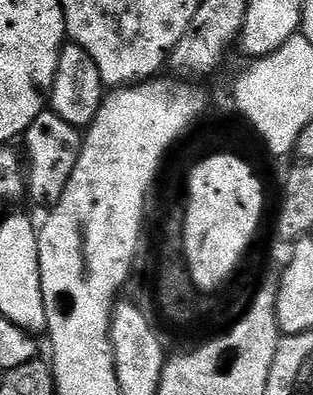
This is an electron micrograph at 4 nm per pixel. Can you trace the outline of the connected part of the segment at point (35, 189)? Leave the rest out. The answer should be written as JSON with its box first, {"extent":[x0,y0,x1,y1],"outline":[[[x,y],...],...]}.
{"extent":[21,109,84,209],"outline":[[[45,109],[37,117],[33,117],[33,125],[21,137],[21,143],[27,146],[25,150],[25,195],[32,199],[39,207],[50,209],[61,201],[65,189],[69,185],[69,177],[73,177],[73,169],[77,169],[77,161],[83,152],[84,132],[78,127],[69,125],[62,117],[57,117],[57,113],[50,109]]]}

